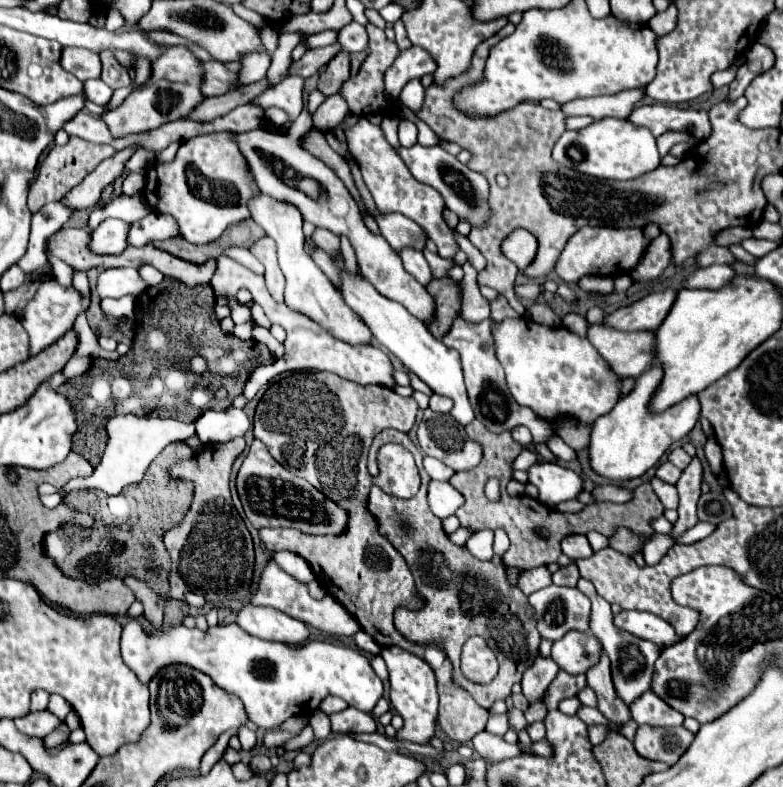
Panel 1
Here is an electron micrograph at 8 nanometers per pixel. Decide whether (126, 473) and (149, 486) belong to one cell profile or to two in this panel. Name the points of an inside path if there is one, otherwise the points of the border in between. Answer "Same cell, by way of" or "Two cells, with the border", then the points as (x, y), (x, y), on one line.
Two cells, with the border (64, 497), (71, 492), (90, 489), (99, 489), (107, 494), (117, 495), (127, 486), (141, 482), (151, 462), (169, 444), (186, 441), (196, 434)

